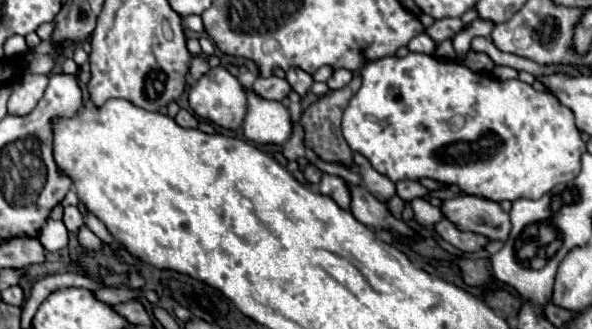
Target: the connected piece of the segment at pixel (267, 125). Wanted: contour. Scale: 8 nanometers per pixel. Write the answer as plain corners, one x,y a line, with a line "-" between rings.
248,94
248,112
244,118
244,136
256,144
284,144
292,132
290,112
282,102
262,100

